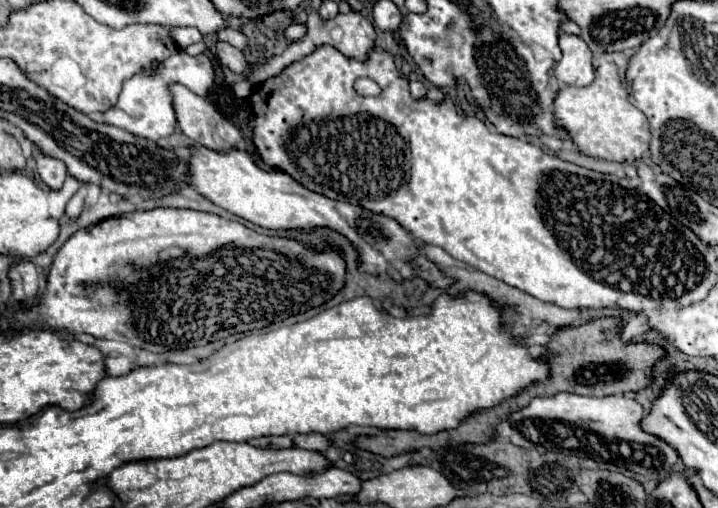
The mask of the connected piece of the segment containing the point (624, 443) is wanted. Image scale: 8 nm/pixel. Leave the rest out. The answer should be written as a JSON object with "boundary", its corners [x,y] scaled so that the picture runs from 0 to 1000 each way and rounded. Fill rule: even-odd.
{"boundary":[[[777,774],[772,781],[747,781],[738,789],[735,801],[719,809],[710,817],[708,829],[696,833],[691,852],[694,860],[710,860],[710,868],[721,880],[747,884],[752,892],[786,892],[786,896],[802,896],[802,900],[822,900],[830,907],[844,907],[861,919],[869,919],[889,935],[914,935],[916,943],[936,931],[939,911],[944,907],[944,892],[919,860],[900,852],[891,841],[891,829],[897,821],[897,805],[889,789],[872,781],[872,778],[852,778],[852,781],[811,781],[797,774]]]}

